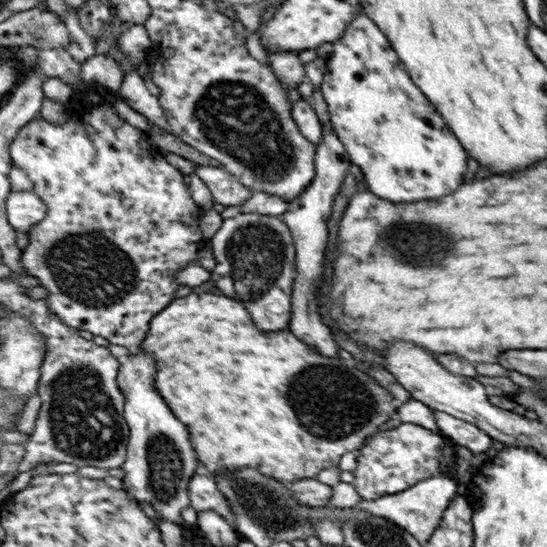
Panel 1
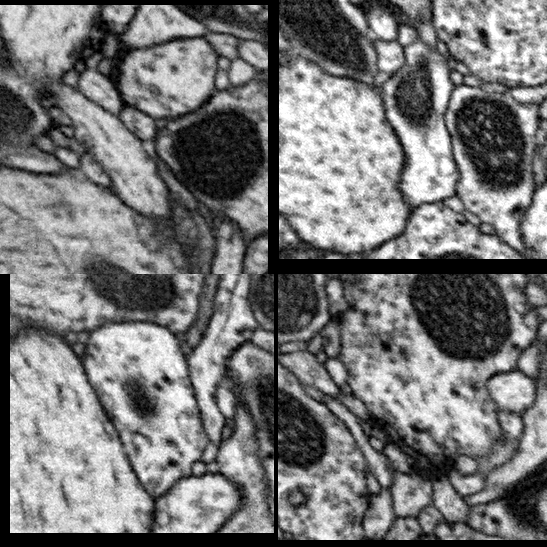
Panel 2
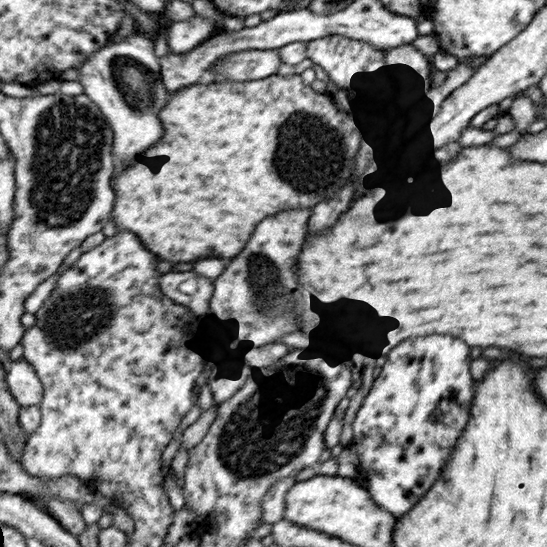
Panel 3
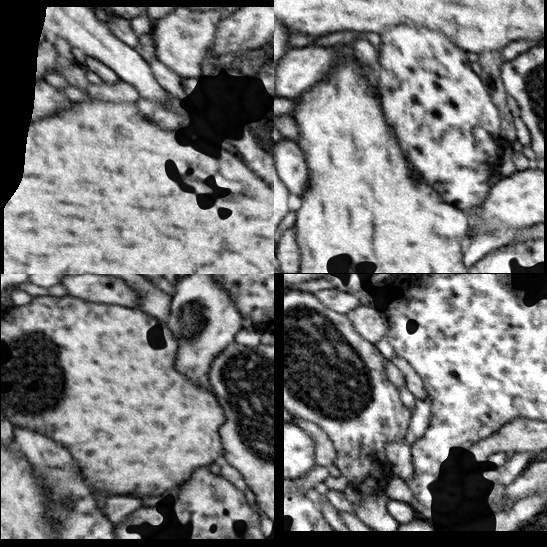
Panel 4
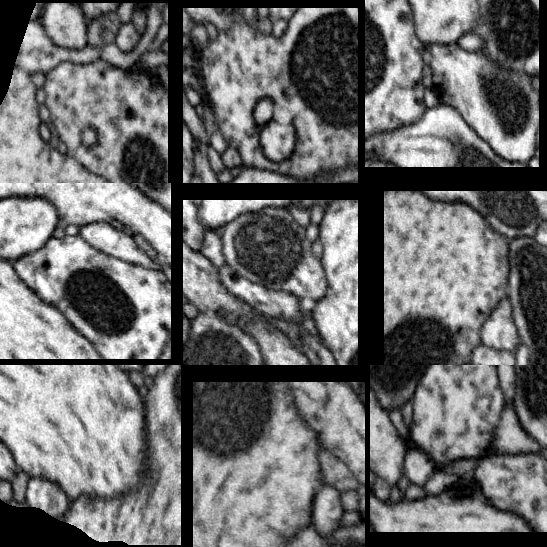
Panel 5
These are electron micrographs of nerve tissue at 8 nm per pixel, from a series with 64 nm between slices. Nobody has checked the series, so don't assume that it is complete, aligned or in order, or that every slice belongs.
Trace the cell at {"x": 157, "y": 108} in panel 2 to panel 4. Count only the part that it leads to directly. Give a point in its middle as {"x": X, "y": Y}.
{"x": 252, "y": 25}

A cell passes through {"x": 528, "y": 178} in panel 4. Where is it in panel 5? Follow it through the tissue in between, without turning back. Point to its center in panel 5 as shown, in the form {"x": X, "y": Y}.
{"x": 11, "y": 229}

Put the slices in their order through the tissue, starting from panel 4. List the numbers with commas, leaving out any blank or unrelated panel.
4, 3, 1, 2, 5

